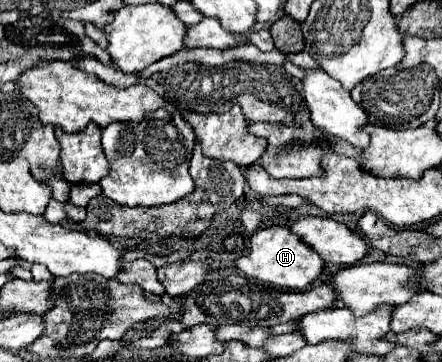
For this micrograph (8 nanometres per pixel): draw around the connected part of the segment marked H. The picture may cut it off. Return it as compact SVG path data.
M270 225L270 227L258 229L250 237L250 253L248 255L242 255L236 261L236 267L248 279L256 279L256 281L260 281L264 285L272 285L272 287L278 287L278 289L304 291L322 273L324 259L316 251L312 251L310 247L306 247L306 243L300 241L288 227Z

